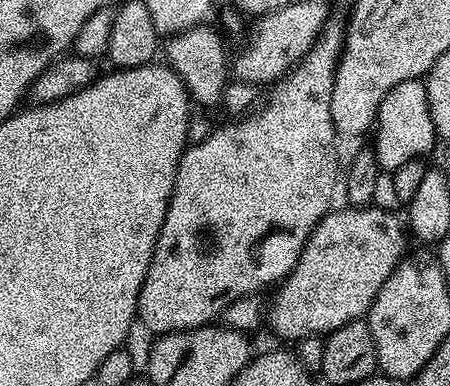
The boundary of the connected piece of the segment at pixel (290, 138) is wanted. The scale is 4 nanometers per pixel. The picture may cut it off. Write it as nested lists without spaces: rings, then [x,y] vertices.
[[[337,19],[327,21],[322,29],[322,34],[318,36],[318,41],[304,55],[302,62],[289,74],[277,82],[269,90],[270,98],[262,105],[262,110],[251,112],[241,119],[234,119],[231,125],[222,125],[215,128],[200,143],[190,145],[183,153],[178,170],[176,171],[176,183],[168,203],[168,211],[164,215],[164,227],[160,227],[160,235],[156,239],[156,251],[152,255],[152,263],[148,267],[148,275],[140,287],[140,299],[138,300],[137,320],[146,329],[151,329],[154,335],[165,335],[167,333],[182,333],[185,329],[200,329],[203,325],[217,322],[221,318],[222,312],[236,299],[240,299],[249,293],[257,294],[258,289],[265,285],[273,286],[281,282],[294,270],[294,264],[300,259],[302,248],[308,243],[312,231],[322,222],[322,218],[331,212],[334,201],[334,188],[340,185],[340,169],[338,173],[338,149],[334,146],[336,134],[332,123],[332,87],[336,79],[338,70],[338,60],[342,57],[342,43],[344,40],[343,22]]]

